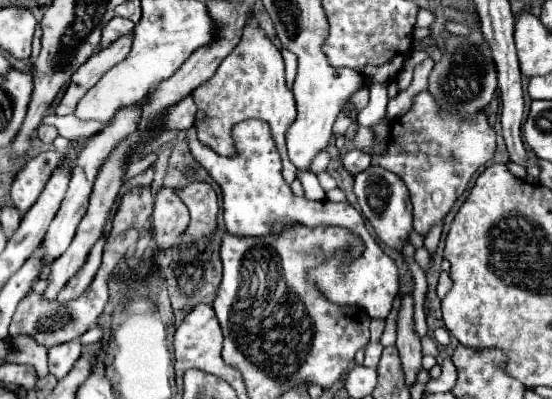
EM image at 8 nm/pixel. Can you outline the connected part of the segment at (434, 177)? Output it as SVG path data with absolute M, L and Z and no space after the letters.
M428 91L414 97L412 109L392 121L390 147L386 155L372 159L372 165L380 165L396 173L410 189L414 205L414 229L426 235L432 223L440 221L454 205L454 201L468 187L470 177L480 165L492 159L496 151L496 133L488 125L486 115L478 113L470 119L462 115L450 115L442 109Z

